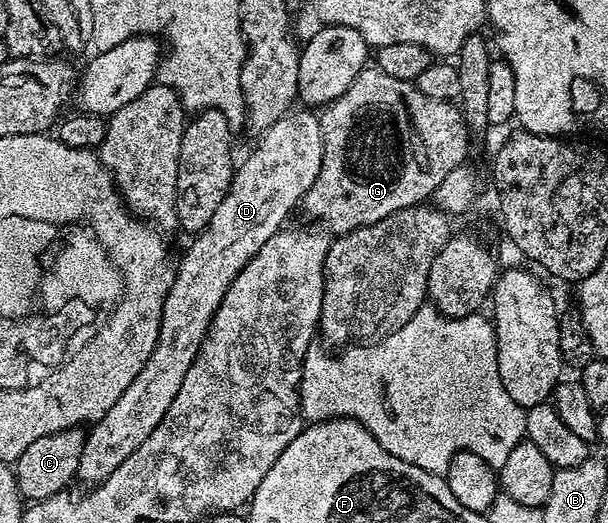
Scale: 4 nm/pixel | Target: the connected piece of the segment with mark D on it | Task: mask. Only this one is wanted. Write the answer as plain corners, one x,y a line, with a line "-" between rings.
299,109
289,111
262,132
259,136
260,144
249,153
248,160
241,167
239,164
235,168
230,189
226,197
222,197
222,205
214,209
210,225
193,238
196,240
189,245
184,260
178,263
176,276
168,284
168,295
164,298
164,308
160,311
158,341
146,365
142,365
142,373
138,373
138,377
134,377
134,381
126,385
118,401
110,405
107,413
91,424
87,432
79,478
85,479
88,485
101,483
106,477
110,477
110,473
114,473
114,469
118,469
118,465
122,465
122,461
126,461
126,457
130,457
130,453
134,453
134,449
138,449
138,445
142,445
142,441
146,441
146,437
150,437
150,433
158,429
158,421
166,417
170,401
178,397
178,389
182,389
182,381
200,352
208,326
212,324
212,318
226,289
230,289
234,277
238,277
238,273
254,257
254,253
258,253
258,249
262,249
262,245
266,245
266,241
270,241
270,237
274,237
274,233
278,233
289,222
288,214
295,207
297,210
301,206
310,185
314,185
324,160
322,129
319,118
311,110
300,110
304,111

